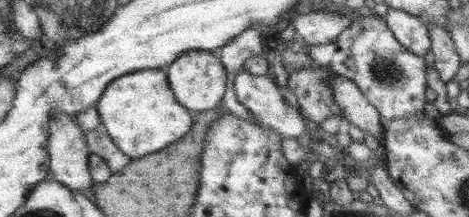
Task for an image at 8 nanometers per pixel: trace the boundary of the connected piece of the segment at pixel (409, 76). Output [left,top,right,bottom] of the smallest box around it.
[305,16,428,124]

